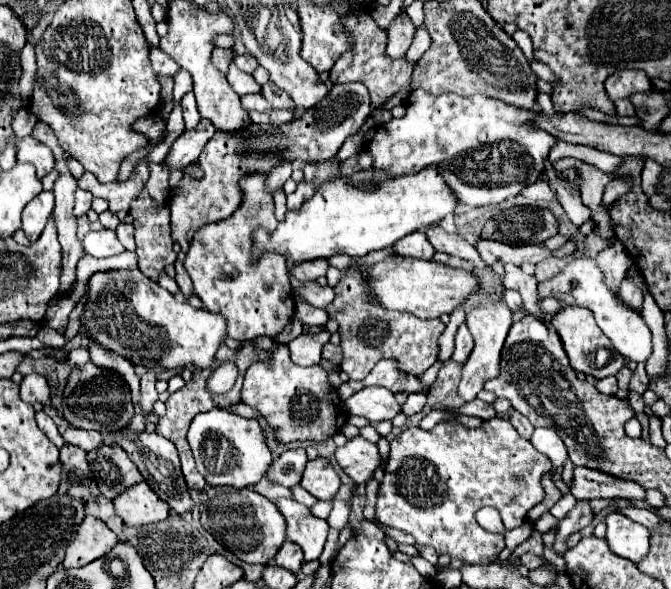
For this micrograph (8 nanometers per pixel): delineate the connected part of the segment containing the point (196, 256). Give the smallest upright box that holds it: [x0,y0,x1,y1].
[185,172,295,342]

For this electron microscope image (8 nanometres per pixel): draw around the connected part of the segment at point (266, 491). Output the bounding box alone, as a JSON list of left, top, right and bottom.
[253,478,291,502]

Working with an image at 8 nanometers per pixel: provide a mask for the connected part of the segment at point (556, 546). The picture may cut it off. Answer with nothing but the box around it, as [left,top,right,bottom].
[553,500,593,556]

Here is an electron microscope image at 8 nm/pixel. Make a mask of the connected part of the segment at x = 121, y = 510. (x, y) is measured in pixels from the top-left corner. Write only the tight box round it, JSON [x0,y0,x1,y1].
[113,482,169,526]

